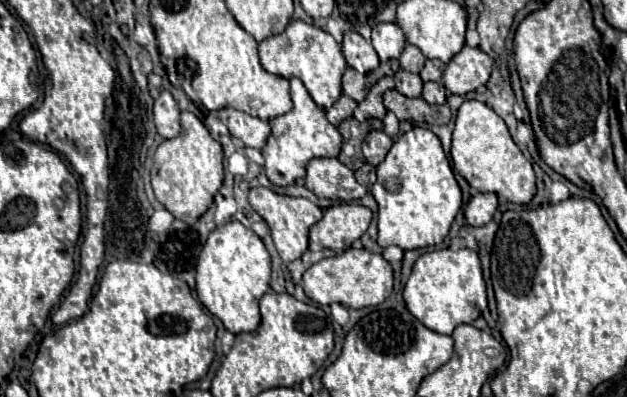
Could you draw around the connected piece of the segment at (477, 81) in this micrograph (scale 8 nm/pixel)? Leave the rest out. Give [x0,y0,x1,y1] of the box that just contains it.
[442,45,492,95]

